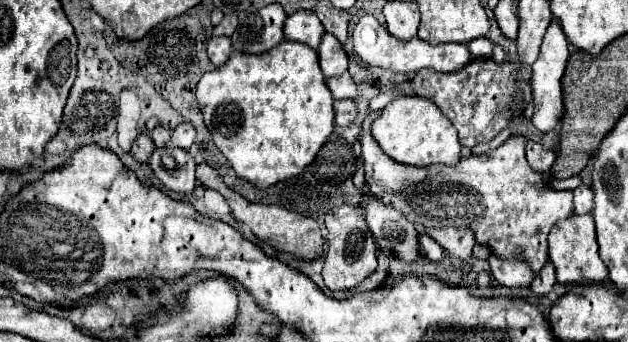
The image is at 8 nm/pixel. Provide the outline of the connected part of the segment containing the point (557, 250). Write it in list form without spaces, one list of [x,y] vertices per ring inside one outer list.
[[[573,214],[571,218],[565,218],[551,228],[549,258],[555,264],[559,284],[599,284],[609,276],[607,266],[599,258],[599,246],[595,240],[595,226],[591,214]]]

